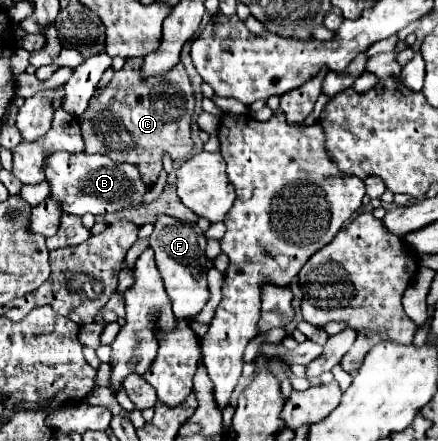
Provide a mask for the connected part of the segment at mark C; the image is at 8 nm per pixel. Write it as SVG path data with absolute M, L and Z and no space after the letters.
M128 59L120 71L114 71L106 87L94 91L88 109L80 117L84 153L102 153L116 163L132 163L140 169L142 179L154 185L162 171L162 157L168 153L174 161L188 159L192 153L192 115L194 89L182 63L164 77L140 79L144 59Z

